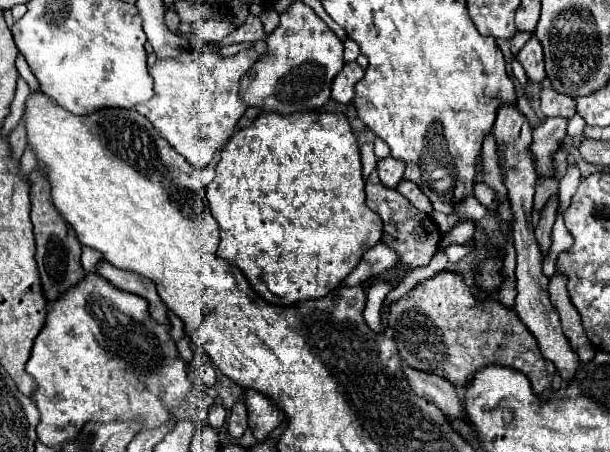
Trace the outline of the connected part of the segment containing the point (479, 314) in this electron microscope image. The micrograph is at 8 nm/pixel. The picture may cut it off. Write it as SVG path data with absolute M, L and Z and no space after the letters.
M439 272L417 284L409 294L389 308L389 330L407 366L437 374L453 386L469 386L469 378L485 366L507 366L525 374L535 394L551 388L555 366L543 358L535 336L523 326L513 310L507 310L495 298L479 302L463 284L461 274Z

